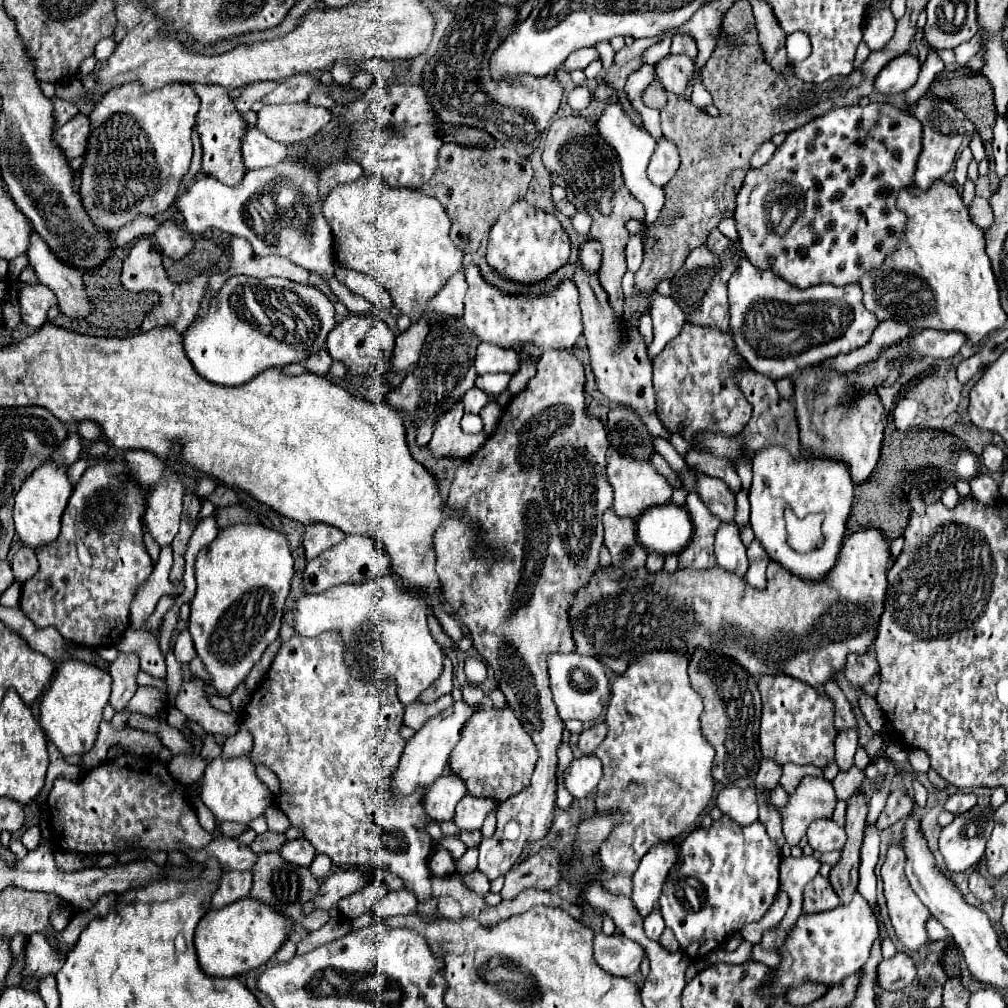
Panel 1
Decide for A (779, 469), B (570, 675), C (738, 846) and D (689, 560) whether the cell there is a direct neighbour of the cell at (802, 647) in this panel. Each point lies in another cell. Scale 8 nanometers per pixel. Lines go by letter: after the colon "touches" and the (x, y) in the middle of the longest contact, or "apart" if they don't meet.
A: touches (807, 579)
B: touches (594, 658)
C: apart
D: touches (697, 569)

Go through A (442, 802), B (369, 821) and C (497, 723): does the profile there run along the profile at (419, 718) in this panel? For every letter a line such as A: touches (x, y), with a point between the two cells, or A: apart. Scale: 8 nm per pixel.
A: apart
B: touches (403, 714)
C: apart

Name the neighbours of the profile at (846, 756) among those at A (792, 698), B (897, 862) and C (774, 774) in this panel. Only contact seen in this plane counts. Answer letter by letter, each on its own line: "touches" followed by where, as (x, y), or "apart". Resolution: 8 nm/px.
A: touches (834, 747)
B: apart
C: apart

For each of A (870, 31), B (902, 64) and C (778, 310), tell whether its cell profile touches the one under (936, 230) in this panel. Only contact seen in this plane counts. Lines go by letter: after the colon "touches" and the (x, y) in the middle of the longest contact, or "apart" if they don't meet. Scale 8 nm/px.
A: apart
B: apart
C: touches (865, 304)

